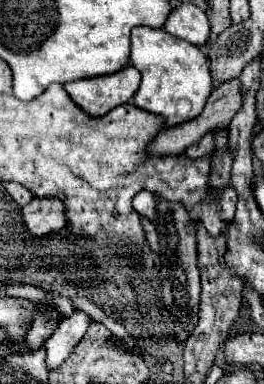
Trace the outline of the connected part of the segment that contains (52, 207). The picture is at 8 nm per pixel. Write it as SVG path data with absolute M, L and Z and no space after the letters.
M33 199L21 207L21 215L29 233L35 237L43 237L65 227L63 205L57 199Z

